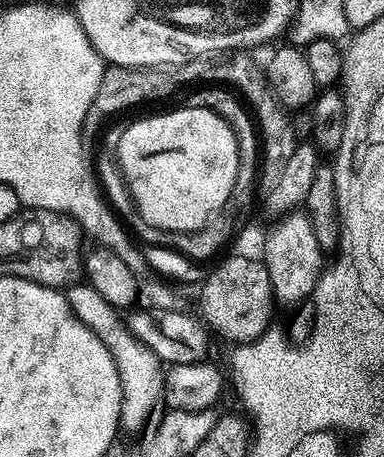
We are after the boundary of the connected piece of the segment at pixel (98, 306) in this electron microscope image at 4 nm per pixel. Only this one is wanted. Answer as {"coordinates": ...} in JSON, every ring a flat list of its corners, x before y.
{"coordinates":[[89,283,73,284,67,288,66,294,69,299,70,306,74,310,75,315,90,329,96,331,96,335,109,349,109,353,113,355,117,364,117,373,120,375,122,387,122,407,121,407,121,424,130,429,138,426,155,407,156,403,161,402,163,393,165,392,165,370,163,362,159,360,157,355,144,344,137,336,135,336,125,325,115,309,106,302,107,298,99,293,93,285]]}

